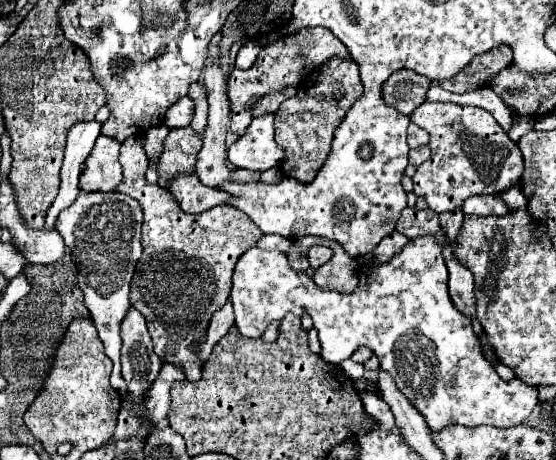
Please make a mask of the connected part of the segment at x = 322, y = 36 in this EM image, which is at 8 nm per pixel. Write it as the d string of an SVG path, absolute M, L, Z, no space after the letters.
M311 28L311 30L303 30L301 34L293 34L293 36L283 36L279 42L267 46L261 50L257 62L249 68L249 70L233 70L229 74L229 102L231 102L231 132L241 136L245 134L249 122L253 120L251 116L251 108L253 104L269 94L269 92L277 92L283 90L287 86L297 86L299 84L299 76L307 70L319 68L321 64L325 64L331 56L341 56L345 58L349 52L345 48L345 44L333 36L331 30L327 28Z

